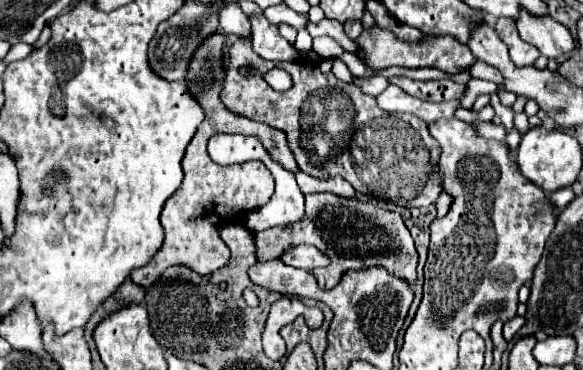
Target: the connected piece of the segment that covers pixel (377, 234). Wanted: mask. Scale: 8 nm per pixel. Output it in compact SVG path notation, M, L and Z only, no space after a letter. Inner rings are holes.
M334 193L306 195L306 215L298 223L288 227L272 227L272 229L254 233L254 237L256 237L258 261L280 259L284 251L300 243L316 245L332 261L326 267L326 277L322 277L324 269L312 271L322 289L334 289L346 271L368 269L368 267L384 267L388 273L406 281L410 287L414 287L416 283L418 253L400 213L382 209L370 201L364 203L356 197L346 199Z

